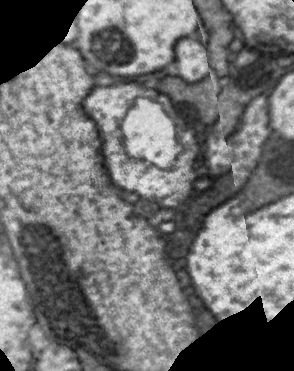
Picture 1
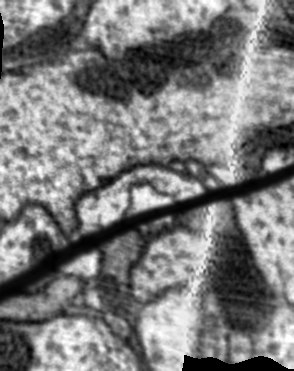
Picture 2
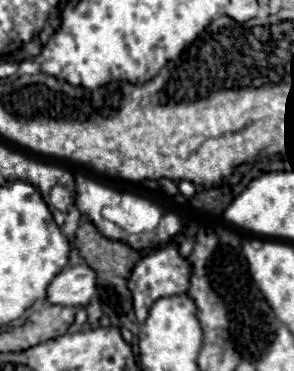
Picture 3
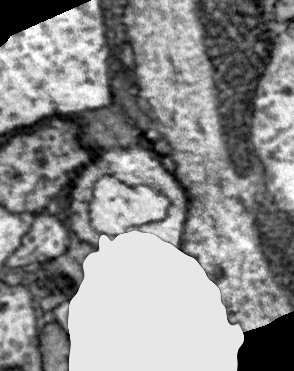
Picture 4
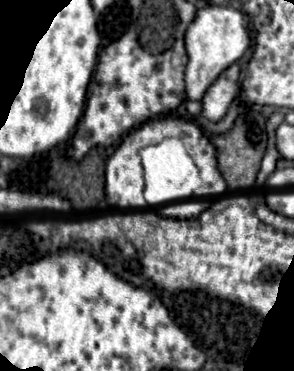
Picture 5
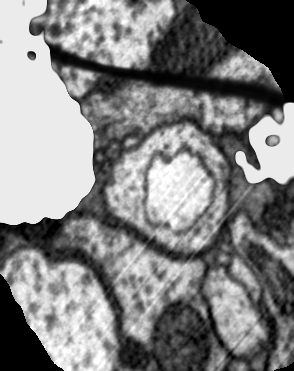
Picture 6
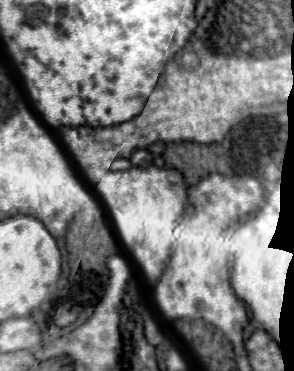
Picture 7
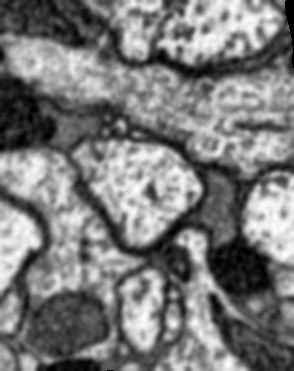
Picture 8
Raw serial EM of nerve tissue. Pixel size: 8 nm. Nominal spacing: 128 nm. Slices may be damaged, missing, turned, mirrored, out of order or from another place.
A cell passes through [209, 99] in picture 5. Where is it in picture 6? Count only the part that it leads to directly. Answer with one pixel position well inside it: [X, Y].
[239, 271]

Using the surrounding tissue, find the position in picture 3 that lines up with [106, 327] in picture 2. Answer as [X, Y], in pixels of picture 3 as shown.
[115, 347]

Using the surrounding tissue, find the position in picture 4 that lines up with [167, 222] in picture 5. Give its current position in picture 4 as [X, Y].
[195, 210]

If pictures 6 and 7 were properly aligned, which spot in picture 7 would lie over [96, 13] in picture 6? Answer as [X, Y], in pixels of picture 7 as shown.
[31, 53]

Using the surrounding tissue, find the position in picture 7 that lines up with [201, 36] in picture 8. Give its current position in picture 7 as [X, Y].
[40, 94]

